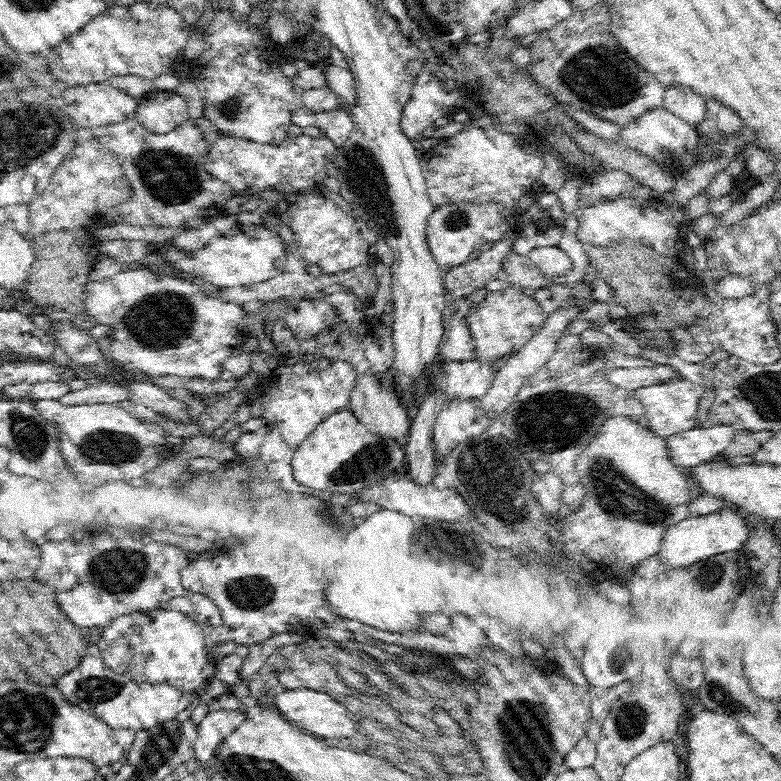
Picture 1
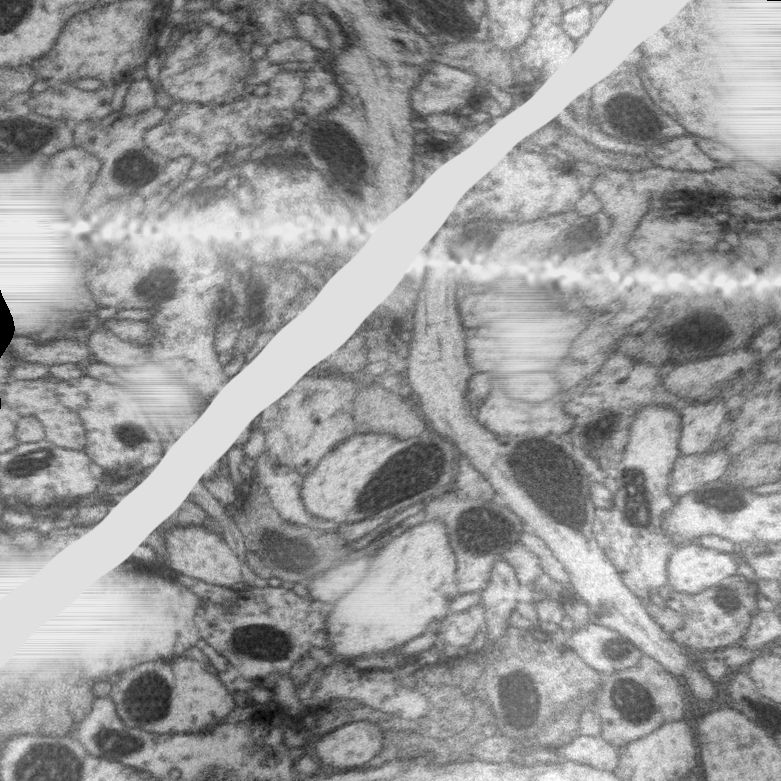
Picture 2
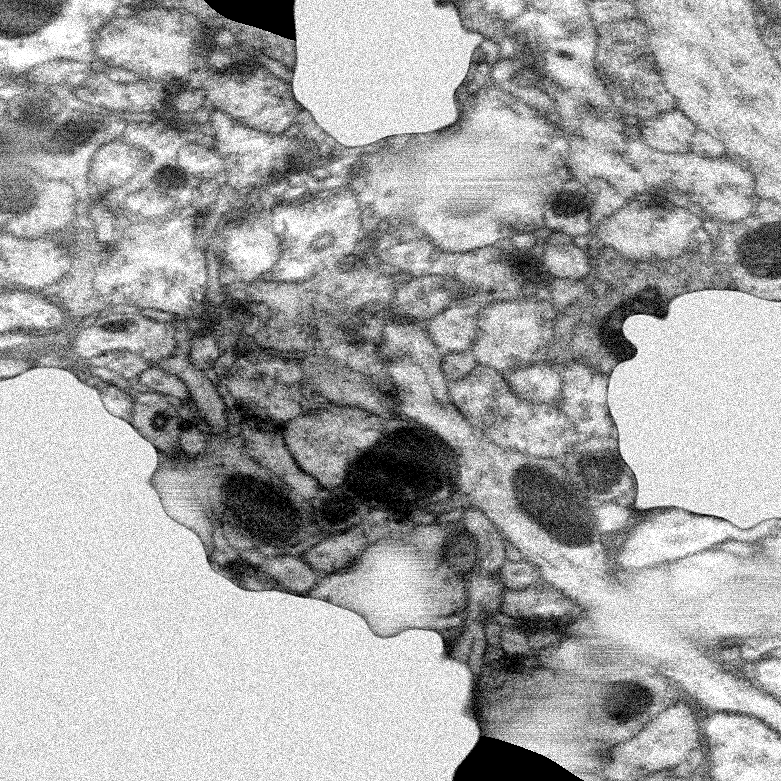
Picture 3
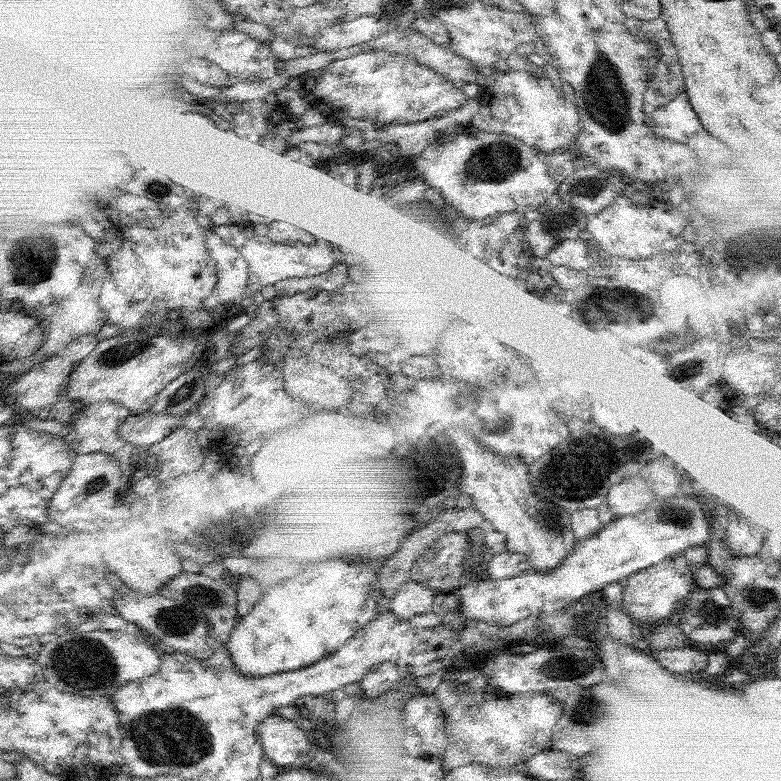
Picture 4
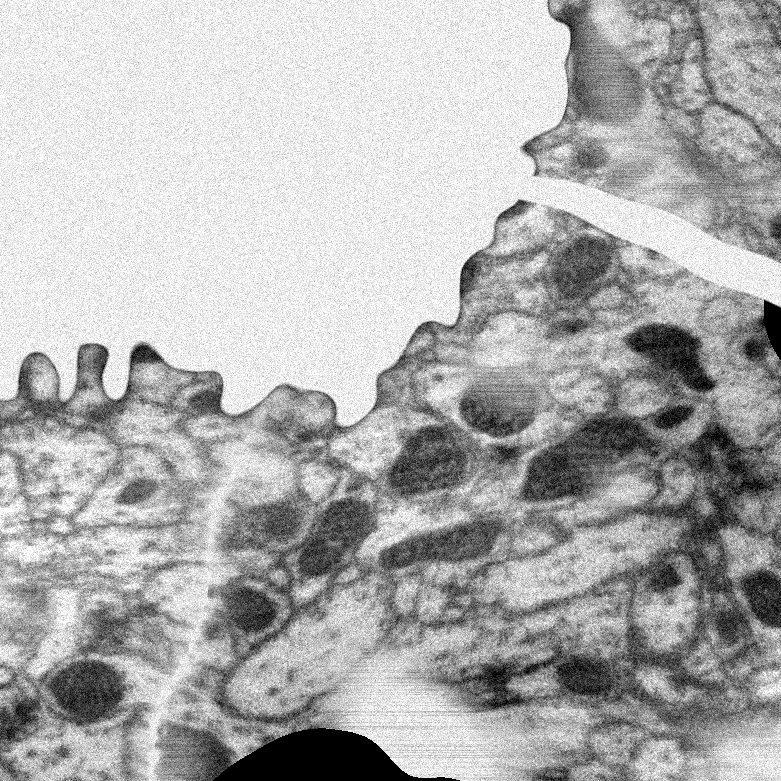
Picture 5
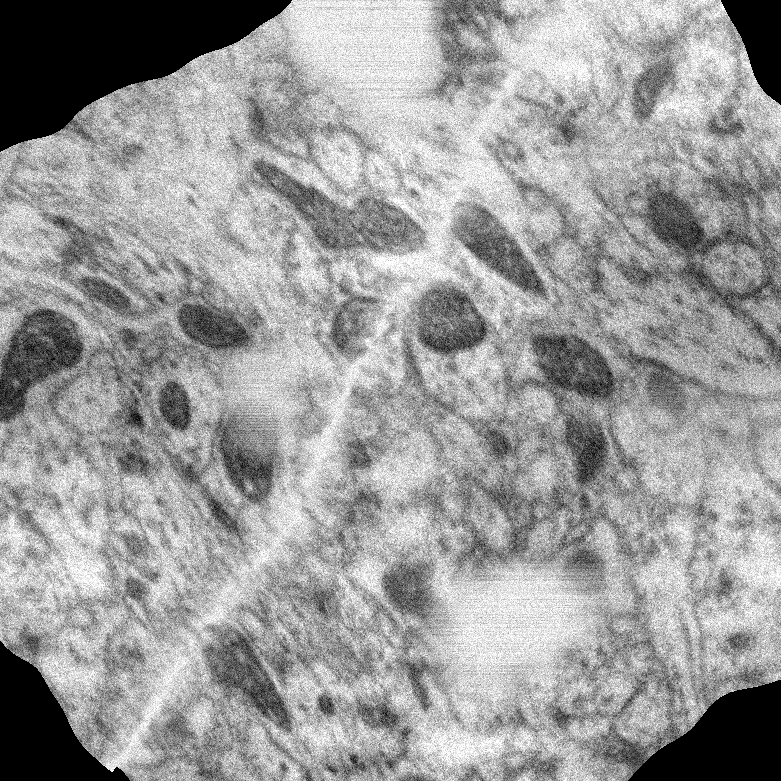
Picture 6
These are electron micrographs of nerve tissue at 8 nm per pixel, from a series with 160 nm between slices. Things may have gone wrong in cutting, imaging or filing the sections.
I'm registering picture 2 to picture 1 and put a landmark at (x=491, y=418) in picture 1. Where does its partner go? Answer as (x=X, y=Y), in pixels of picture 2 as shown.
(x=543, y=423)

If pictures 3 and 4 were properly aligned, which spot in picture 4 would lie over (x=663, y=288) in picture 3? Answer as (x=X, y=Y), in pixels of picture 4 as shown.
(x=647, y=284)

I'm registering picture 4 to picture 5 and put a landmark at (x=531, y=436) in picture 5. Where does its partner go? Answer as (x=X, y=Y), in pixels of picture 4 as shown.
(x=525, y=444)

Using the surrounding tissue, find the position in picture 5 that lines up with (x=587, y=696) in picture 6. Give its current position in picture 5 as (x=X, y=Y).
(x=7, y=468)

